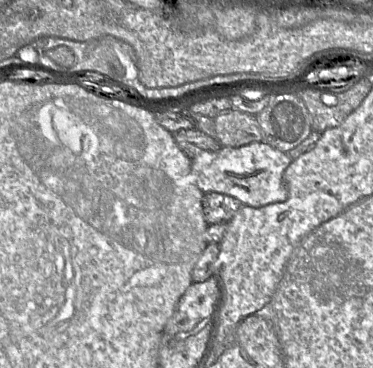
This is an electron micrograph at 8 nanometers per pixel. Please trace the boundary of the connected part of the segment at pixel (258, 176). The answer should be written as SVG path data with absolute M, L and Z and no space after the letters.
M253 142L239 148L220 147L215 151L204 151L192 160L192 174L201 191L219 193L239 200L243 206L254 208L273 203L284 202L288 198L288 190L284 180L284 172L293 161L287 153L281 152L264 142Z

